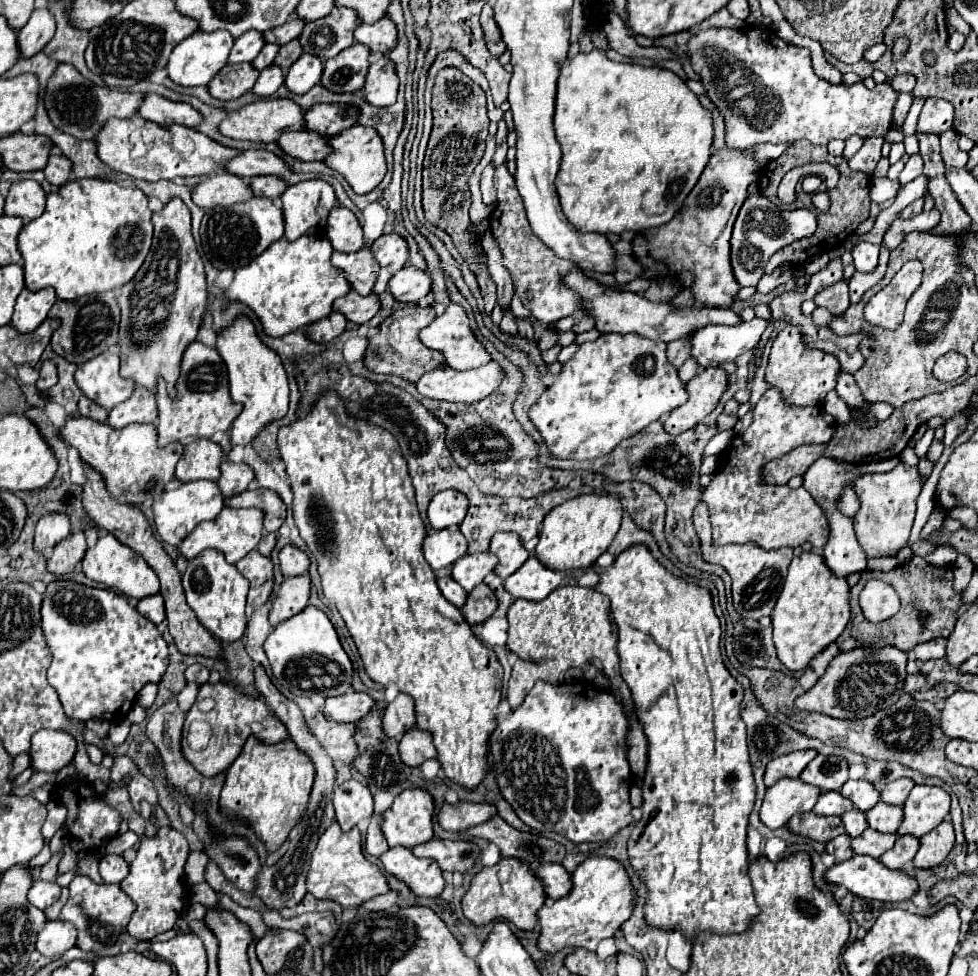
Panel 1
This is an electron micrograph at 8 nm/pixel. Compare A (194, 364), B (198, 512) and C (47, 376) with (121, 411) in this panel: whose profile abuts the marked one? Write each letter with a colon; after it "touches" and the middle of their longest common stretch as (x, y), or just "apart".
A: touches (156, 405)
B: apart
C: apart

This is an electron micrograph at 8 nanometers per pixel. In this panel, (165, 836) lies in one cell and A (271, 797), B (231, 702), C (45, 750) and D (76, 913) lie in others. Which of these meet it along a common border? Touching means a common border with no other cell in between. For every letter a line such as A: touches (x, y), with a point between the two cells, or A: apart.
A: apart
B: apart
C: apart
D: touches (131, 900)

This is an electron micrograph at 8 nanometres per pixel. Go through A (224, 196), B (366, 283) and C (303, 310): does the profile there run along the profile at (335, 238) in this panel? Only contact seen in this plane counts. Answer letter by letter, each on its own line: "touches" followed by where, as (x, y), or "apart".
A: apart
B: touches (350, 252)
C: touches (330, 242)

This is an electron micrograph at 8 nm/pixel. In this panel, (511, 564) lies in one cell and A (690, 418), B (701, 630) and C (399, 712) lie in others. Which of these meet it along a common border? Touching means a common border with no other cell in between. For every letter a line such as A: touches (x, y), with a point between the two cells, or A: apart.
A: apart
B: touches (518, 568)
C: apart

